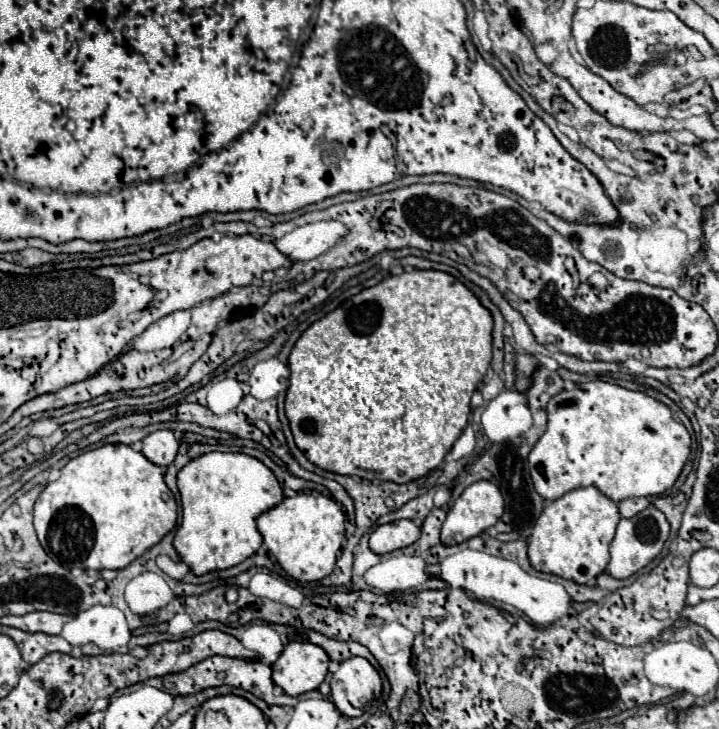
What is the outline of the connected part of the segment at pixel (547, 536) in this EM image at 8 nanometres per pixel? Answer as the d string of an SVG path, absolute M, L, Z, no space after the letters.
M582 487L566 493L544 505L532 535L528 539L528 559L536 571L552 573L584 585L596 579L608 565L608 545L614 539L620 521L618 507L612 499L604 497L596 487Z

